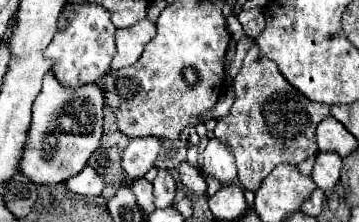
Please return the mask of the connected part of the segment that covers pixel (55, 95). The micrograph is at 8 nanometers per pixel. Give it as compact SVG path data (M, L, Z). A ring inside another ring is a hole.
M47 72L45 80L43 80L43 92L33 102L33 122L31 122L27 144L23 148L23 156L21 156L21 164L19 164L21 172L35 184L59 184L59 182L65 182L67 178L71 178L71 176L75 176L75 174L79 174L83 170L89 156L99 146L101 134L103 134L103 92L101 92L101 88L97 84L87 84L87 86L79 86L79 88L63 88L57 82L57 78L53 76L53 72ZM63 114L73 116L73 128L71 130L61 128L59 118ZM47 136L53 136L57 142L45 142Z

